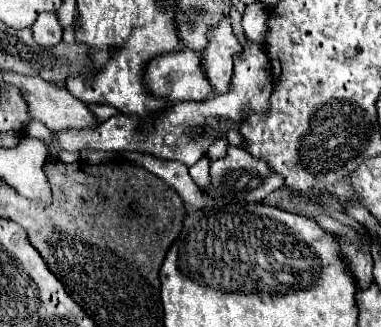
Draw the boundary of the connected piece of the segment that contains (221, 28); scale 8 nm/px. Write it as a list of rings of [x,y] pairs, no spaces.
[[[225,16],[213,32],[209,32],[209,44],[201,52],[201,70],[213,86],[213,92],[227,92],[233,74],[233,54],[241,50],[239,40],[231,30],[231,22]]]

